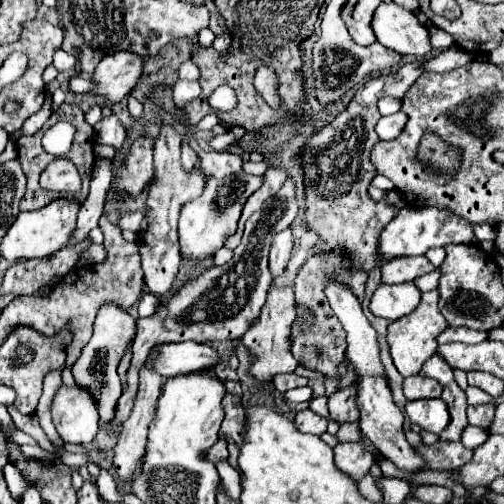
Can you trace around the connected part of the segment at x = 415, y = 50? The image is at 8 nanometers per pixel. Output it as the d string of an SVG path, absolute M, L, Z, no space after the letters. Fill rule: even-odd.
M382 3L376 9L372 29L384 47L398 51L400 55L418 55L420 59L430 55L428 29L414 13L396 3Z

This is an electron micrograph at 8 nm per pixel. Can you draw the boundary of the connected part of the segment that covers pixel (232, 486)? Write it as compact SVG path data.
M220 461L220 465L216 465L218 473L220 473L220 479L226 487L226 491L230 493L230 497L234 501L240 499L240 473L228 463L228 461Z

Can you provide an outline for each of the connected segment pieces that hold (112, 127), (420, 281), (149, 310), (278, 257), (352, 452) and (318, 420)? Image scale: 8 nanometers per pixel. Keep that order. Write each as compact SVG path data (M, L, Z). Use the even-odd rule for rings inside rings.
M110 113L108 117L104 117L96 127L96 143L100 145L110 145L116 149L116 153L122 149L124 139L126 139L126 131L122 127L122 123L118 121L118 117L114 113Z
M436 269L436 271L432 271L432 273L426 273L426 275L418 277L414 283L416 283L416 287L418 287L422 293L426 293L426 291L432 291L432 289L438 287L438 279L440 279L440 271Z
M142 293L140 299L138 299L138 317L150 317L154 313L154 307L156 307L156 297L150 295L150 293Z
M290 227L286 231L280 231L278 235L274 235L272 247L270 247L270 271L274 277L282 275L284 267L290 261L292 249L294 249L294 235L292 235Z
M338 443L334 447L334 463L344 475L358 483L374 465L374 457L360 443Z
M302 409L296 413L294 417L294 425L300 433L312 433L312 435L322 435L326 431L326 425L328 425L328 419L316 415L314 411L310 409Z

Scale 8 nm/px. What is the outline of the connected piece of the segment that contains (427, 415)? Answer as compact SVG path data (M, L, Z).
M420 399L420 401L408 401L406 413L412 423L420 425L424 431L440 433L450 423L448 407L442 399Z

